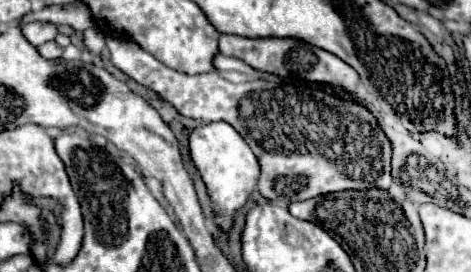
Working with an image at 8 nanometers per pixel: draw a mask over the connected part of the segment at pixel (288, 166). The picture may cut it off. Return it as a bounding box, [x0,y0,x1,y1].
[106,37,392,201]

